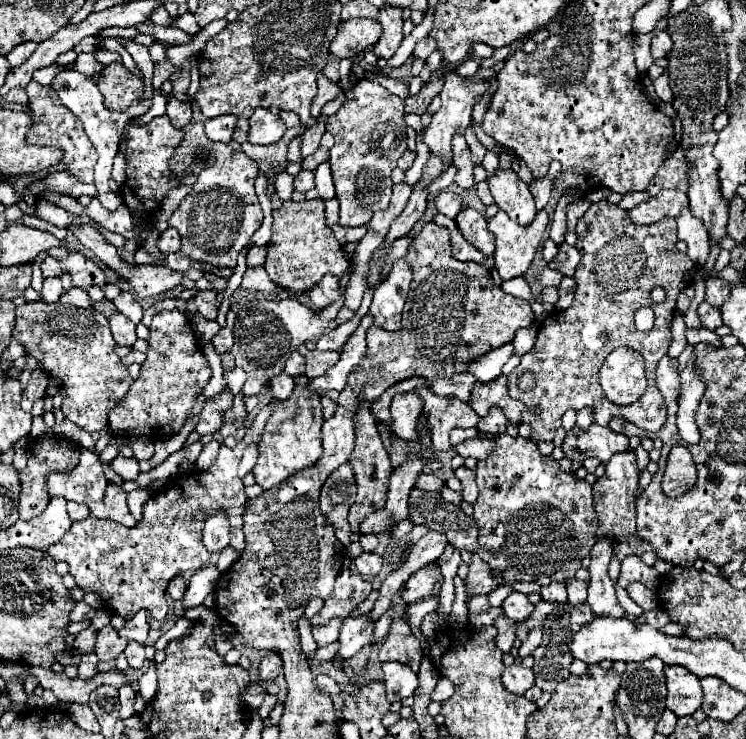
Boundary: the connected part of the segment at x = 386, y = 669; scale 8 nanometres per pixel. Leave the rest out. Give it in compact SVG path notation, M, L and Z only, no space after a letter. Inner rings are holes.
M383 663L383 673L385 673L385 691L387 691L387 701L403 701L405 697L411 697L417 689L417 675L401 663Z

